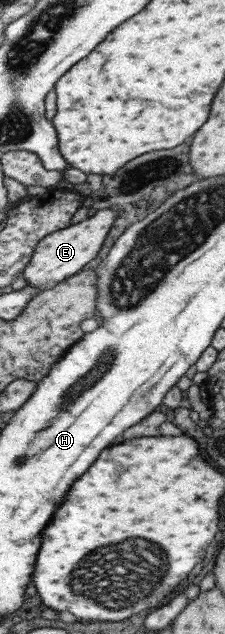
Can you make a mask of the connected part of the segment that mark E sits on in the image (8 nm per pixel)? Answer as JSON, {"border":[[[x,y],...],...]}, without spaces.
{"border":[[[96,210],[94,215],[78,224],[43,237],[32,253],[30,264],[23,271],[23,277],[27,280],[27,284],[35,288],[49,288],[79,272],[89,260],[95,258],[114,220],[115,212],[113,210]]]}

